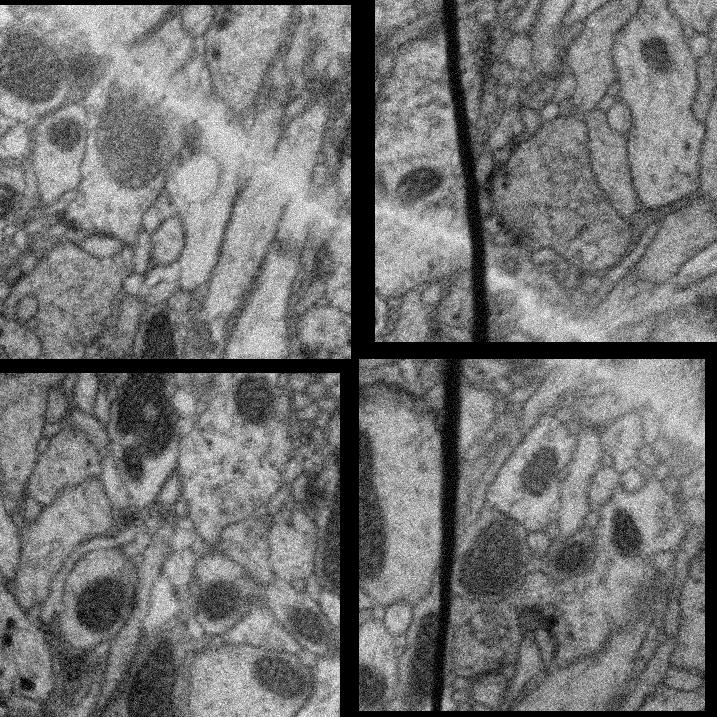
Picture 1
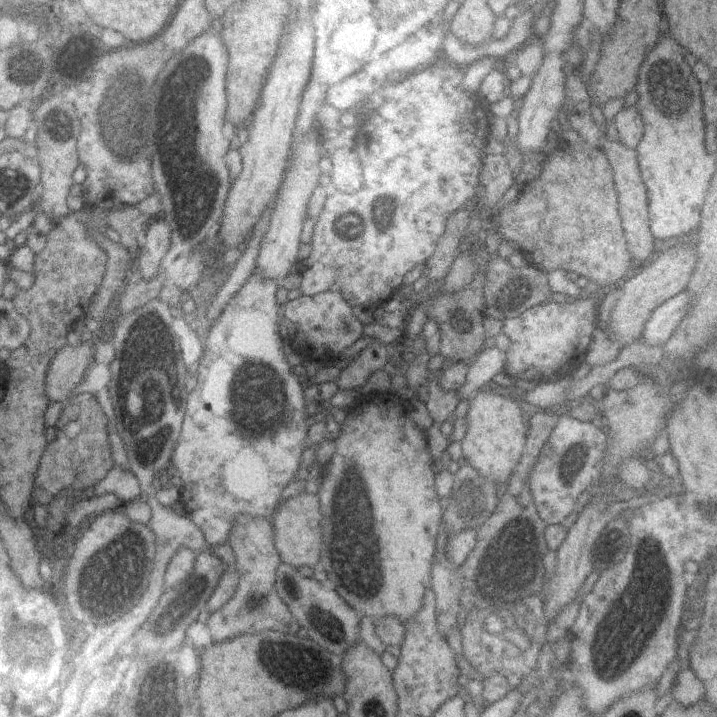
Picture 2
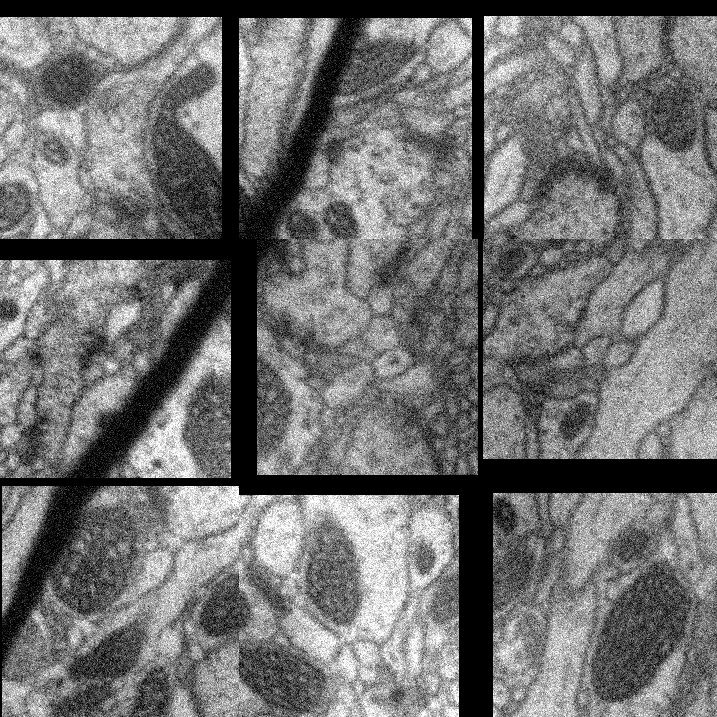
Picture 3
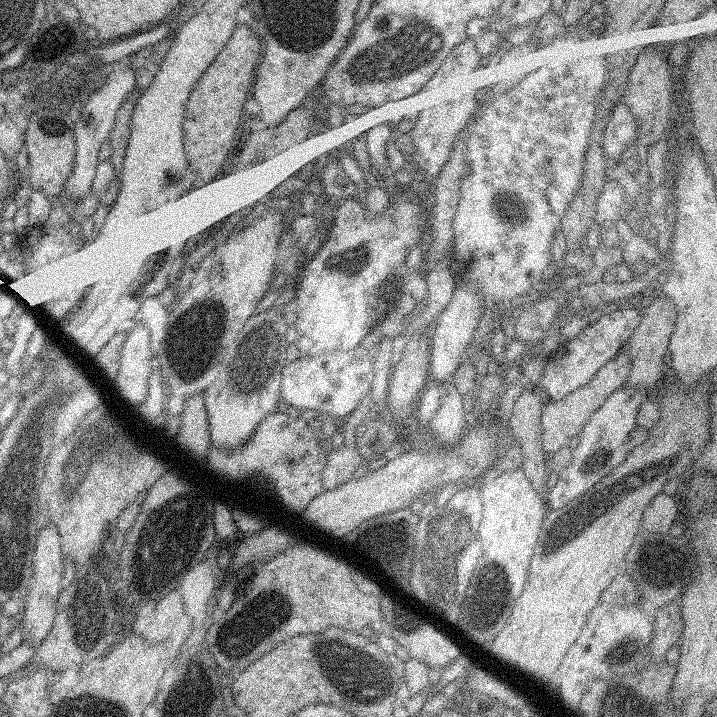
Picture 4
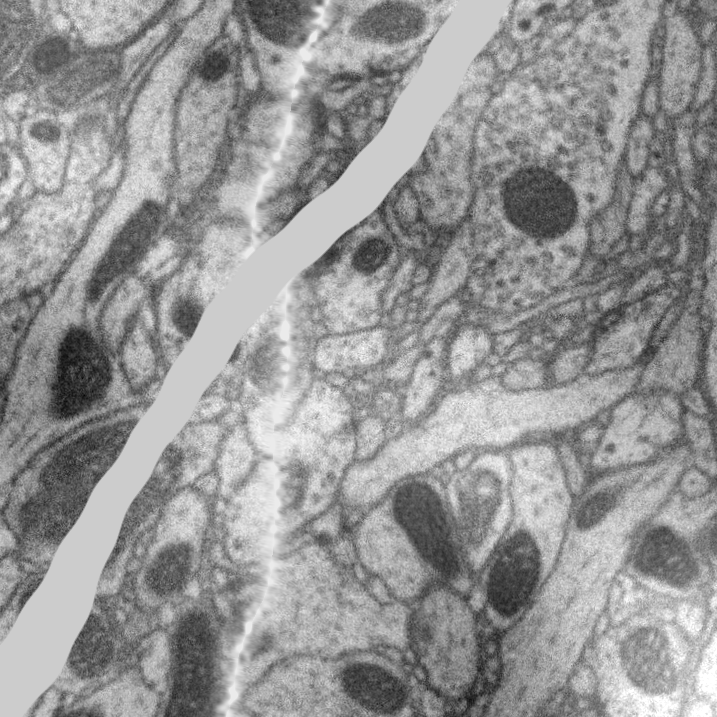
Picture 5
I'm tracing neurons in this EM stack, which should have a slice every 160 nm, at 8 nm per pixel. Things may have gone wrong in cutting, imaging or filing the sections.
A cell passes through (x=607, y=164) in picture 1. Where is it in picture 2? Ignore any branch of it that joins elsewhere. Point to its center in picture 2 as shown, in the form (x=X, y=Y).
(x=633, y=199)

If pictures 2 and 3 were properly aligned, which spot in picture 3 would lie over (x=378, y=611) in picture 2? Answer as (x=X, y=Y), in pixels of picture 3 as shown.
(x=347, y=621)

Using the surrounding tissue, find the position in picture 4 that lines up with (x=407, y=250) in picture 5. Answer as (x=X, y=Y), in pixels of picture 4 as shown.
(x=380, y=258)

